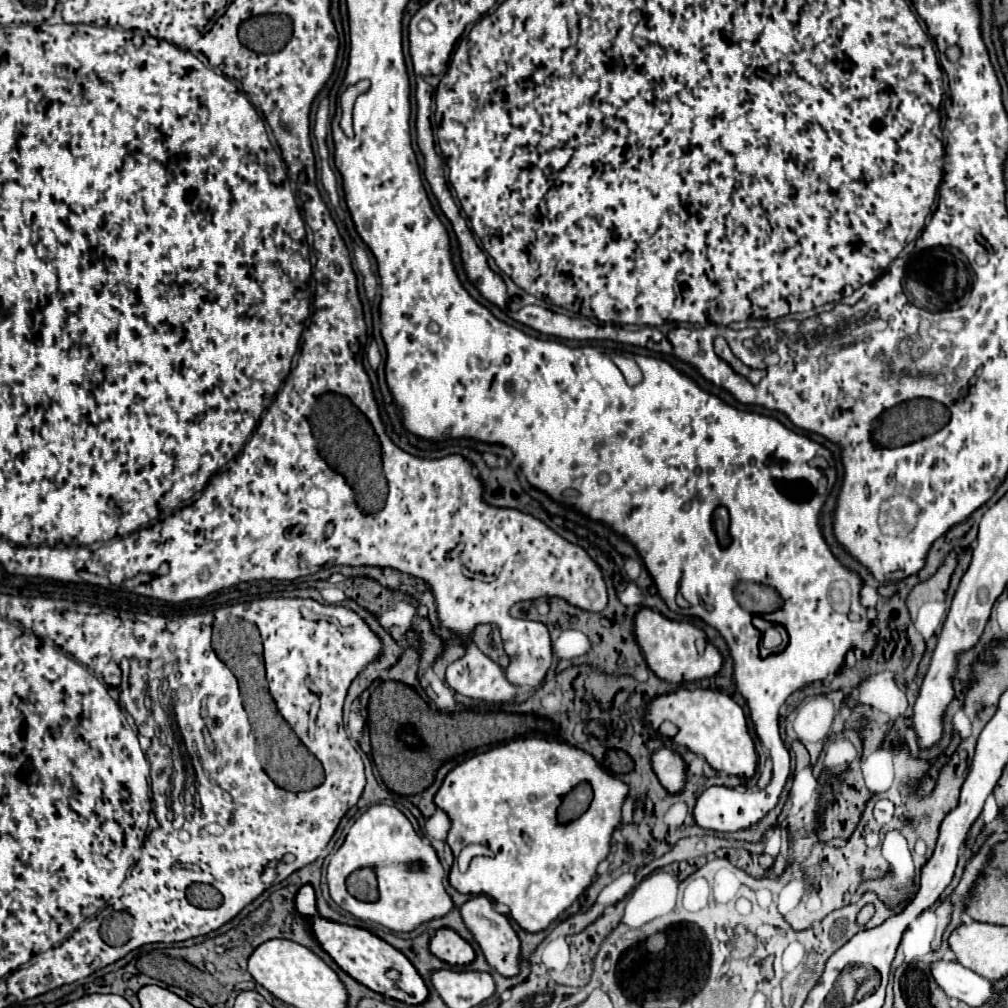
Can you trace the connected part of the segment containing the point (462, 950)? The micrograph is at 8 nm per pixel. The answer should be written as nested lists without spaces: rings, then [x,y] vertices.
[[[439,929],[435,933],[431,953],[449,965],[471,965],[475,961],[473,947],[451,929]]]

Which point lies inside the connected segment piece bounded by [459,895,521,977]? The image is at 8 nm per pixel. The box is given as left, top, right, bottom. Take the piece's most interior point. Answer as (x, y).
(500, 944)

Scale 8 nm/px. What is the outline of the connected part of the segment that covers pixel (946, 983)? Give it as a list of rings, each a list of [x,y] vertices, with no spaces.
[[[937,961],[933,963],[933,977],[939,987],[951,997],[953,1005],[965,1003],[969,1007],[983,1007],[995,997],[991,981],[965,969],[957,961]]]

